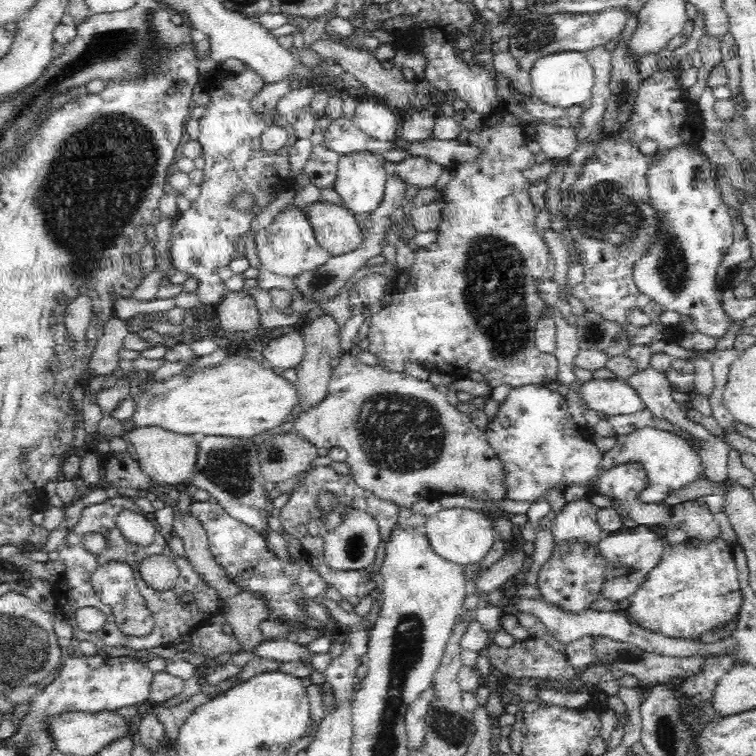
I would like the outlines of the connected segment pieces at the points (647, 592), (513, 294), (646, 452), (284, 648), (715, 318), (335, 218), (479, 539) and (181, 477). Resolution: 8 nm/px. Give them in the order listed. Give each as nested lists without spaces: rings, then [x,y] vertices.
[[[689,538],[682,544],[675,544],[666,549],[660,562],[649,572],[646,581],[628,601],[628,614],[632,622],[672,638],[698,638],[704,632],[715,632],[726,628],[741,611],[743,596],[736,563],[732,560],[737,548],[721,540],[712,545],[705,545],[696,539]]]
[[[505,109],[496,116],[496,126],[482,126],[476,132],[470,132],[466,145],[469,150],[473,150],[473,155],[469,158],[462,158],[454,166],[454,176],[450,178],[445,187],[440,190],[441,197],[441,220],[439,224],[439,237],[436,242],[429,244],[427,247],[419,248],[416,251],[416,259],[414,265],[407,270],[400,271],[394,282],[399,287],[393,292],[392,301],[386,308],[381,309],[377,314],[372,314],[370,320],[370,330],[366,334],[368,339],[367,352],[375,354],[379,358],[379,365],[386,370],[400,372],[406,370],[411,360],[417,361],[425,369],[441,370],[446,372],[454,379],[467,378],[471,372],[480,372],[484,375],[485,380],[493,388],[501,384],[509,384],[511,387],[522,386],[528,382],[540,382],[541,379],[554,379],[554,385],[559,362],[555,355],[544,354],[536,348],[534,332],[536,331],[536,318],[545,308],[546,301],[539,298],[536,291],[534,280],[542,277],[543,273],[548,269],[549,262],[552,260],[550,250],[544,241],[544,237],[540,236],[535,229],[535,206],[531,199],[531,184],[524,176],[524,170],[532,168],[536,164],[534,153],[528,150],[525,145],[528,138],[523,128],[514,121],[514,115]]]
[[[658,426],[634,428],[626,434],[615,434],[616,444],[603,453],[603,466],[608,469],[626,464],[640,463],[647,470],[647,487],[638,494],[638,500],[644,504],[661,504],[670,494],[692,484],[700,476],[700,457],[691,442],[684,436],[664,430]]]
[[[274,638],[264,641],[257,650],[258,657],[264,657],[272,662],[311,662],[314,653],[308,649],[308,645],[294,643],[284,638]]]
[[[686,148],[674,149],[672,152],[666,153],[665,155],[658,154],[649,170],[648,178],[654,207],[656,210],[660,210],[659,217],[664,218],[664,230],[660,230],[659,237],[656,237],[655,244],[651,246],[652,254],[648,254],[646,258],[640,260],[640,262],[636,264],[636,285],[638,285],[642,293],[646,294],[650,299],[662,306],[664,311],[677,311],[682,316],[689,315],[693,317],[693,329],[710,338],[720,339],[728,331],[729,318],[723,311],[721,293],[717,293],[715,271],[720,265],[720,260],[724,257],[725,251],[728,250],[730,235],[732,234],[732,229],[730,228],[732,226],[732,221],[728,220],[728,209],[724,208],[724,205],[721,204],[723,201],[722,197],[720,197],[721,193],[719,187],[714,185],[714,181],[712,181],[712,177],[710,177],[710,167],[702,161],[700,153],[692,153],[692,149]]]
[[[319,200],[310,204],[308,211],[316,240],[331,256],[349,254],[362,244],[359,218],[350,209]]]
[[[441,509],[427,518],[422,529],[432,553],[461,567],[482,560],[495,543],[498,533],[486,515],[472,509]]]
[[[136,427],[124,433],[129,448],[138,461],[140,468],[155,482],[178,485],[191,478],[196,462],[196,443],[191,435],[169,433],[156,427]]]

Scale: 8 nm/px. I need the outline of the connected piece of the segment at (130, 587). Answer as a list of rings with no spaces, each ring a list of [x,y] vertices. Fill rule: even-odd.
[[[114,561],[102,565],[92,574],[91,584],[100,600],[113,610],[114,625],[120,633],[134,638],[150,636],[155,627],[155,620],[150,610],[144,606],[144,599],[138,590],[134,573],[128,565]]]

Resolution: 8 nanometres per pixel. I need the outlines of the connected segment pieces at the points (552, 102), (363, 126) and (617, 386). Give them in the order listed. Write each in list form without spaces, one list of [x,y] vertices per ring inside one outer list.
[[[561,52],[540,58],[529,71],[532,95],[545,105],[567,110],[591,100],[595,77],[586,54],[581,52]]]
[[[360,100],[356,106],[356,116],[351,121],[370,138],[390,142],[397,139],[400,117],[395,109],[388,108],[385,103]]]
[[[590,379],[581,386],[582,397],[590,409],[604,415],[632,414],[648,410],[639,392],[622,379]]]

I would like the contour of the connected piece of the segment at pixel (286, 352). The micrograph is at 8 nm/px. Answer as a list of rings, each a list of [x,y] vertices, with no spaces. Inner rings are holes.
[[[298,326],[292,332],[284,332],[278,338],[268,340],[261,356],[269,368],[294,369],[304,358],[304,348],[304,336]]]

